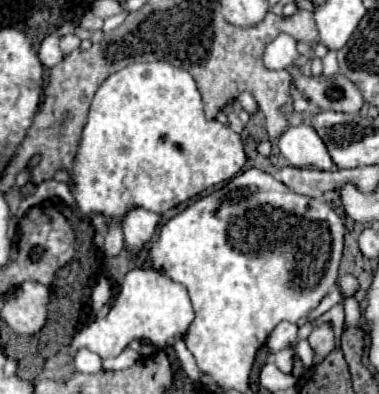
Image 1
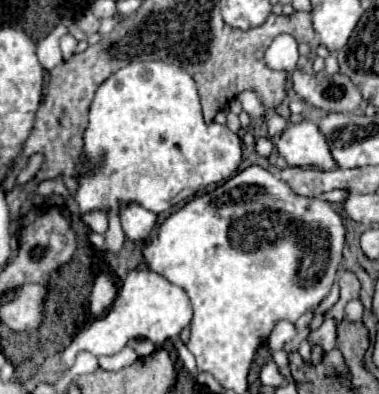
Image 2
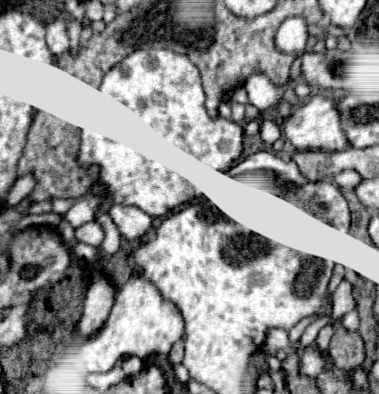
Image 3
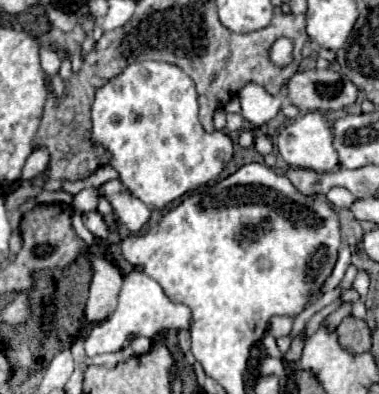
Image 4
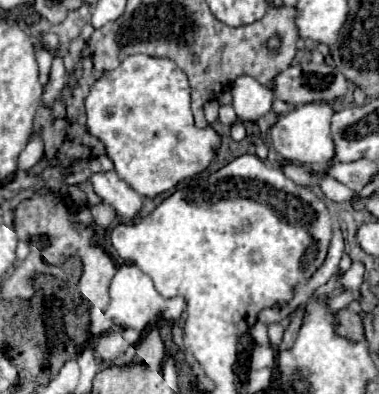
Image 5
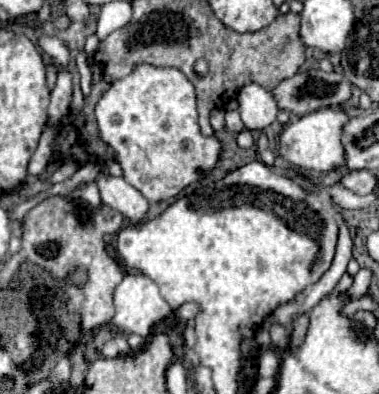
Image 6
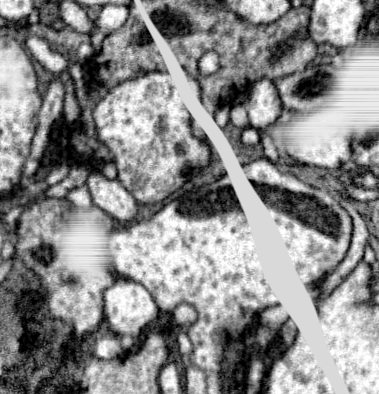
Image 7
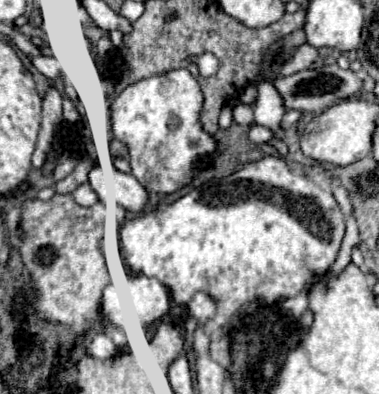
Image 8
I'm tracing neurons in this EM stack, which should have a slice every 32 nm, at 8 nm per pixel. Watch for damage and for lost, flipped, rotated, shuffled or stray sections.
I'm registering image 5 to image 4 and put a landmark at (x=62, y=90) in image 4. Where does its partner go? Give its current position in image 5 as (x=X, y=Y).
(x=55, y=83)

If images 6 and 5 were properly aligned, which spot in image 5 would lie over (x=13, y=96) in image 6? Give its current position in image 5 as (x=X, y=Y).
(x=6, y=89)

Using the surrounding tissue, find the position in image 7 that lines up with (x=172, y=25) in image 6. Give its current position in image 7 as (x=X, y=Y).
(x=177, y=22)

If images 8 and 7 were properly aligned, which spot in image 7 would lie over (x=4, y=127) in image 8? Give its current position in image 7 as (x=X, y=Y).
(x=0, y=130)

